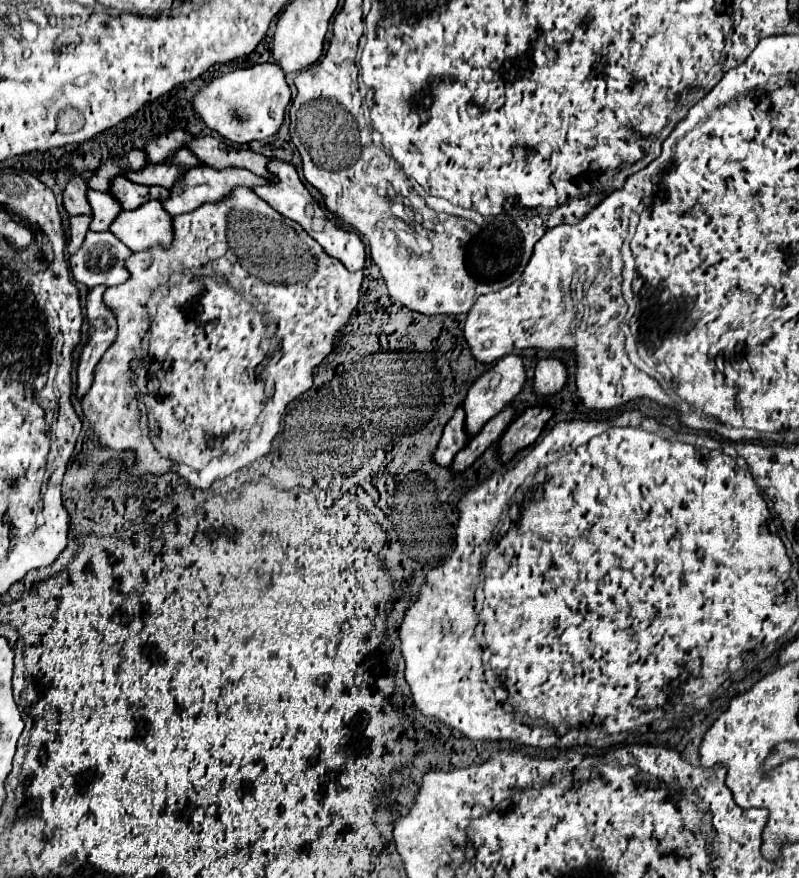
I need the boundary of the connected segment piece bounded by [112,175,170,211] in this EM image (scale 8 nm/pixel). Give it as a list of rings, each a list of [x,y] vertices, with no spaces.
[[[124,175],[116,181],[112,181],[112,195],[122,203],[124,209],[132,211],[138,209],[142,203],[150,199],[160,199],[166,201],[170,197],[170,191],[164,187],[148,187],[148,185],[138,185]]]

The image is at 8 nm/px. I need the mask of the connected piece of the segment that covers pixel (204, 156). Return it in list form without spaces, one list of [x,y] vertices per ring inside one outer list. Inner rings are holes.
[[[212,135],[208,137],[196,137],[192,143],[188,143],[188,149],[196,153],[204,161],[204,165],[212,165],[216,169],[226,169],[226,167],[244,167],[264,179],[276,177],[268,171],[268,163],[272,161],[270,157],[256,153],[252,149],[234,149],[228,147],[222,139],[216,139]]]

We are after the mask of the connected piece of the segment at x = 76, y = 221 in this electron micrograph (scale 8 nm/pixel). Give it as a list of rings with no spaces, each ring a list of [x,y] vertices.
[[[76,215],[76,217],[70,217],[70,241],[68,241],[68,253],[76,253],[84,239],[86,239],[86,233],[88,233],[88,225],[92,221],[92,215]]]

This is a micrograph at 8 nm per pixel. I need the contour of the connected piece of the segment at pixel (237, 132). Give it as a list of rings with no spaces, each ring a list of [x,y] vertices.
[[[262,63],[248,69],[230,71],[214,81],[210,81],[196,97],[196,115],[222,137],[232,143],[250,143],[252,139],[266,139],[284,123],[284,113],[290,103],[290,85],[286,83],[284,71],[276,63]]]

